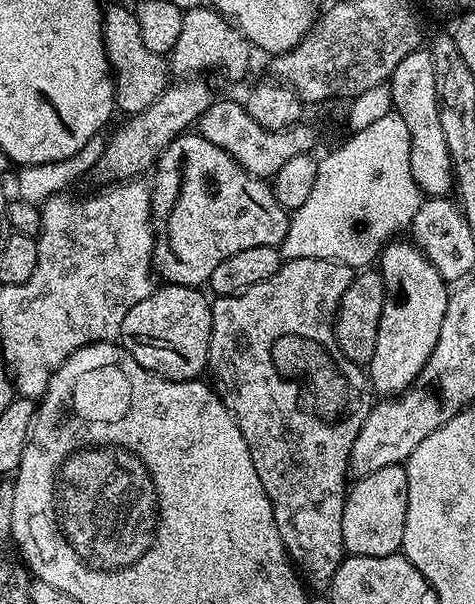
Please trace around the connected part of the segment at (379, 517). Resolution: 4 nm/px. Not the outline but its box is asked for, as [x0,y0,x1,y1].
[342,466,408,557]

